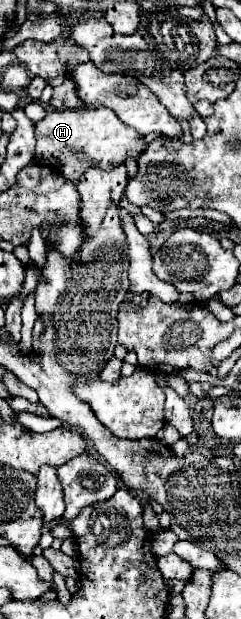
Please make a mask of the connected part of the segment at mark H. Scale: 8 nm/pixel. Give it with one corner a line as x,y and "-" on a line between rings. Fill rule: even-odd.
83,108
83,110
65,110
65,112
47,112
47,118
35,124
35,136
37,136
37,150
35,154
39,158
59,158
59,170
61,174
77,182
81,174
89,168
89,162
79,162
75,156
75,150
85,152
87,156
95,158
99,168
109,168
109,166
119,166
127,160
127,156
139,158
145,152
145,142
143,136
137,134
133,128
125,126
117,114
109,108
-
97,118
97,130
93,126
93,120

